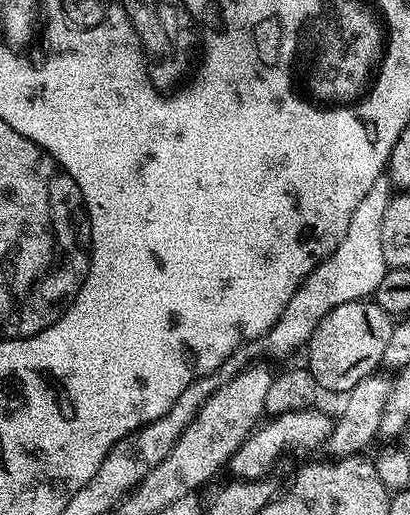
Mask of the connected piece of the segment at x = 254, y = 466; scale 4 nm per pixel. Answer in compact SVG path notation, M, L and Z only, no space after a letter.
M320 408L304 409L298 413L284 413L278 417L269 417L257 426L235 451L235 455L227 462L227 469L234 473L233 477L242 481L260 481L264 473L280 459L284 453L293 453L298 449L305 453L308 449L317 449L326 444L333 430L334 418L320 413Z

